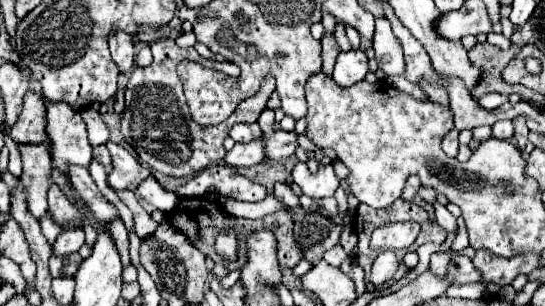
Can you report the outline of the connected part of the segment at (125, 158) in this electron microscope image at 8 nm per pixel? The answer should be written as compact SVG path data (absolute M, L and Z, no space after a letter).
M107 142L107 150L111 152L111 164L113 170L107 176L107 186L111 190L135 190L147 176L149 170L137 160L133 158L125 148Z

